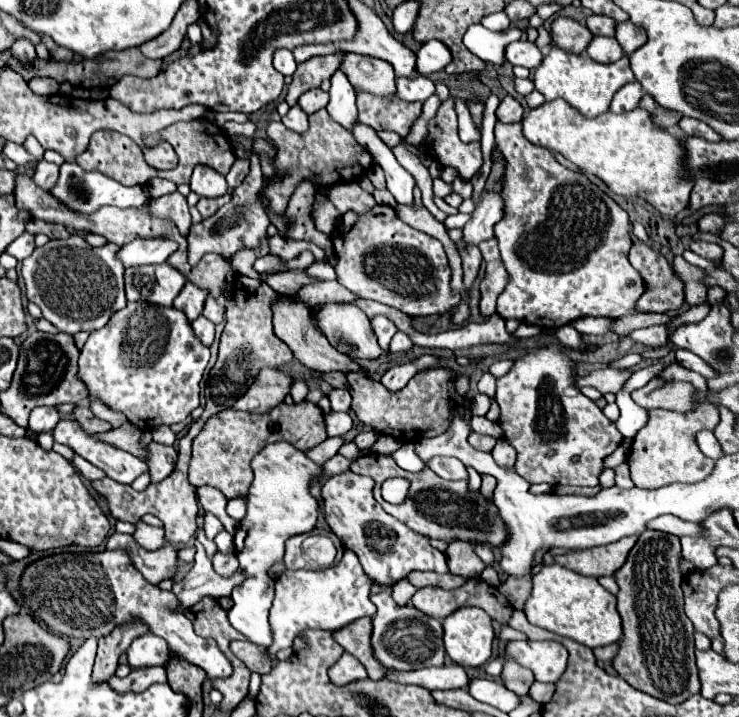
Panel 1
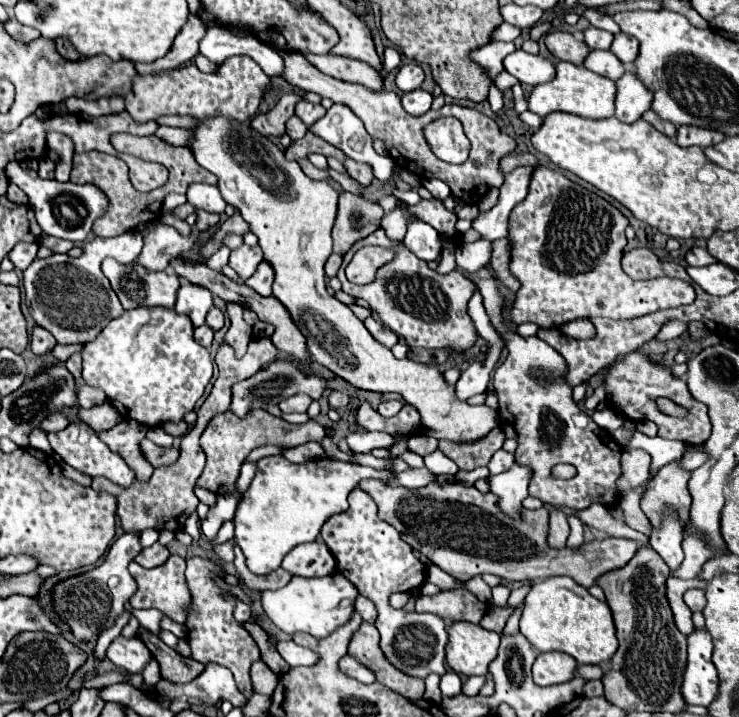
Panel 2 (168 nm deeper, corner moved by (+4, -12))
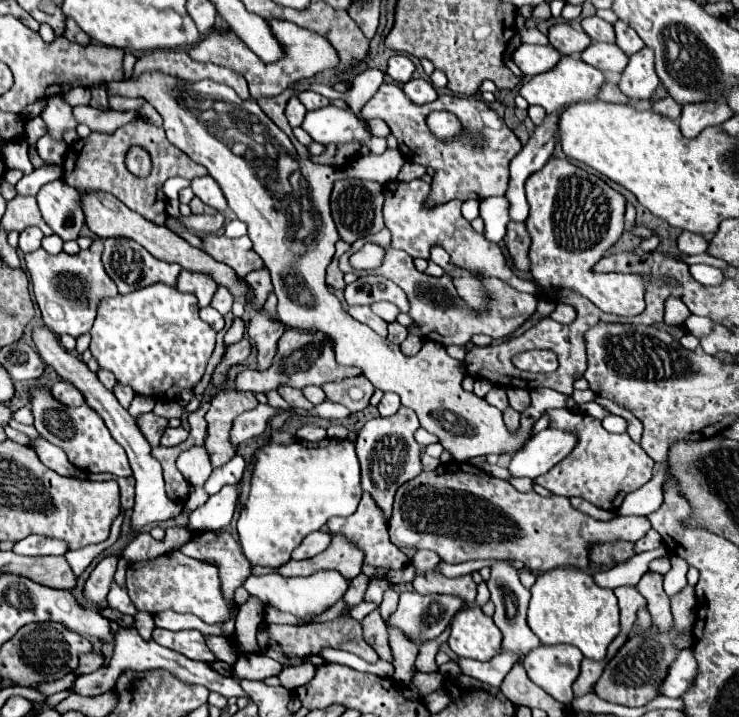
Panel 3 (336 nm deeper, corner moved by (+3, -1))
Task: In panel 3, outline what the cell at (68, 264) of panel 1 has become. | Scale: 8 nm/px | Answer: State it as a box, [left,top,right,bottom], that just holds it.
[25,239,119,337]

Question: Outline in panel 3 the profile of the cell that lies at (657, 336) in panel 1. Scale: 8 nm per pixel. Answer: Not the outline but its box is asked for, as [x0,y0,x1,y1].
[663,297,689,327]

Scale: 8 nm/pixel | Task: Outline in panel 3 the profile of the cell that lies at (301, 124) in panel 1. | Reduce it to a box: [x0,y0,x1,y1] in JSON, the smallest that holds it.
[285,97,307,127]

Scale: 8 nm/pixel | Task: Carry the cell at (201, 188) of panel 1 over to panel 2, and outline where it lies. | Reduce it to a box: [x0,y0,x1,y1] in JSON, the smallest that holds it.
[186,184,226,214]

